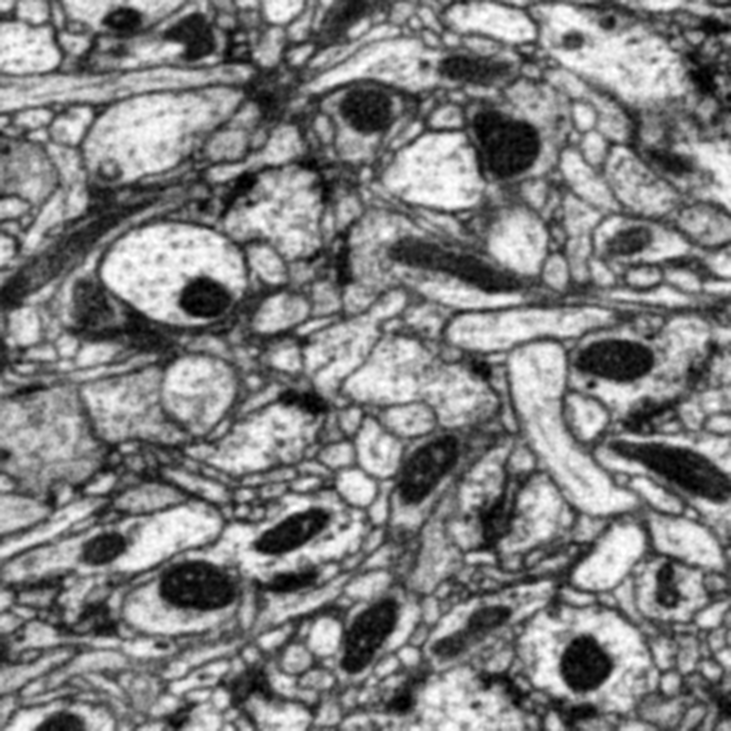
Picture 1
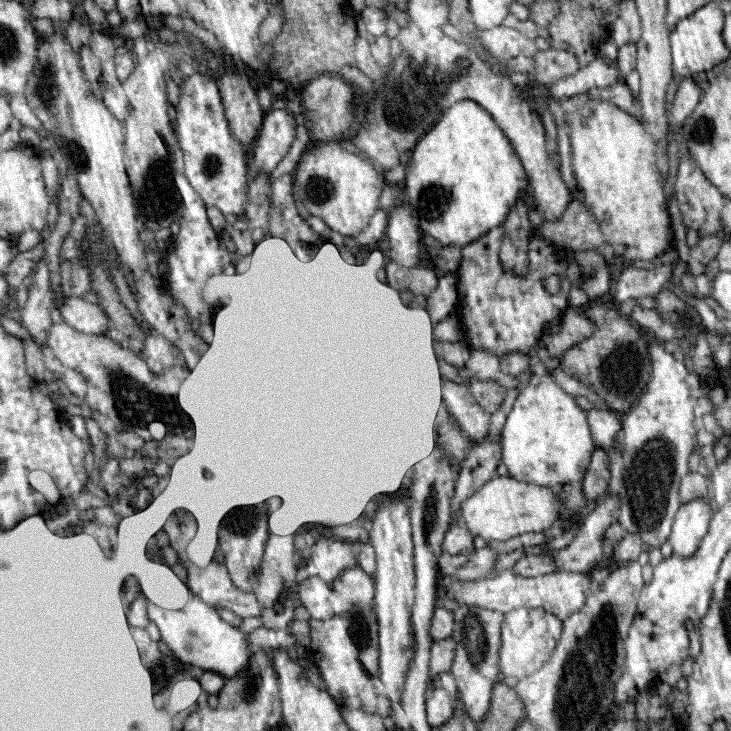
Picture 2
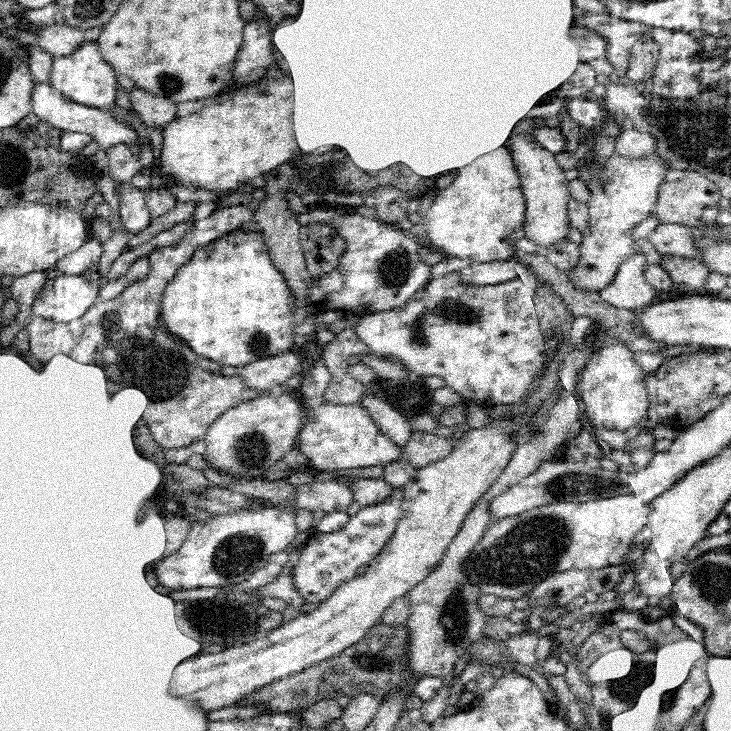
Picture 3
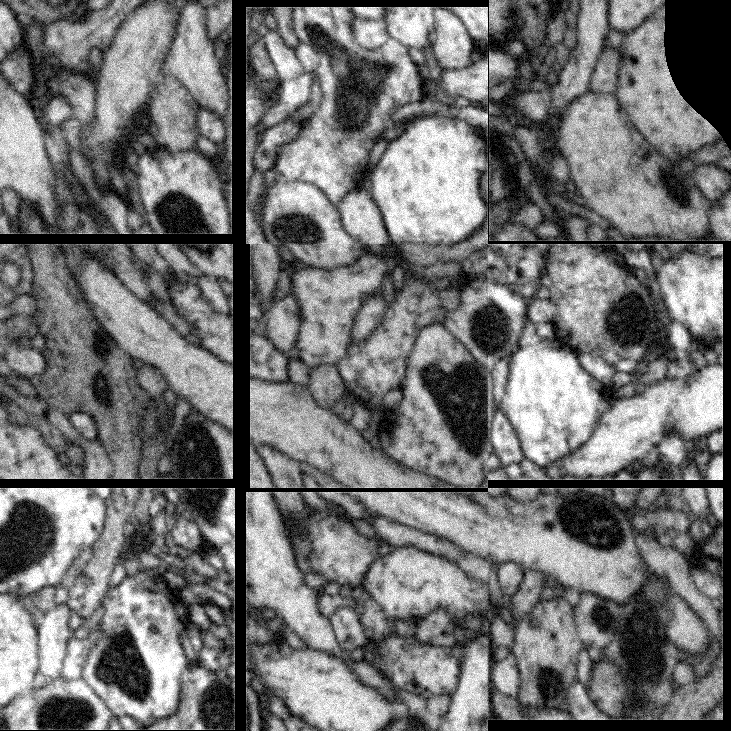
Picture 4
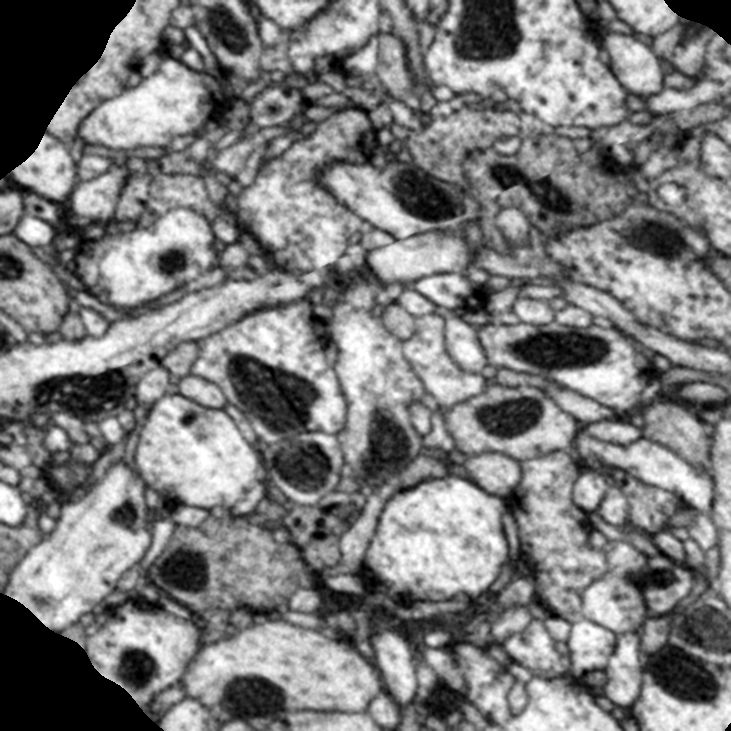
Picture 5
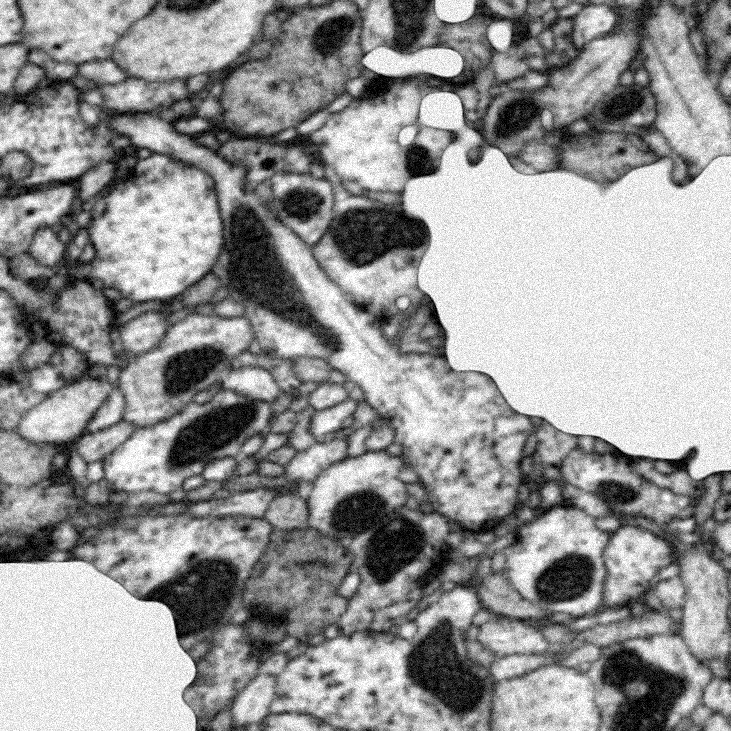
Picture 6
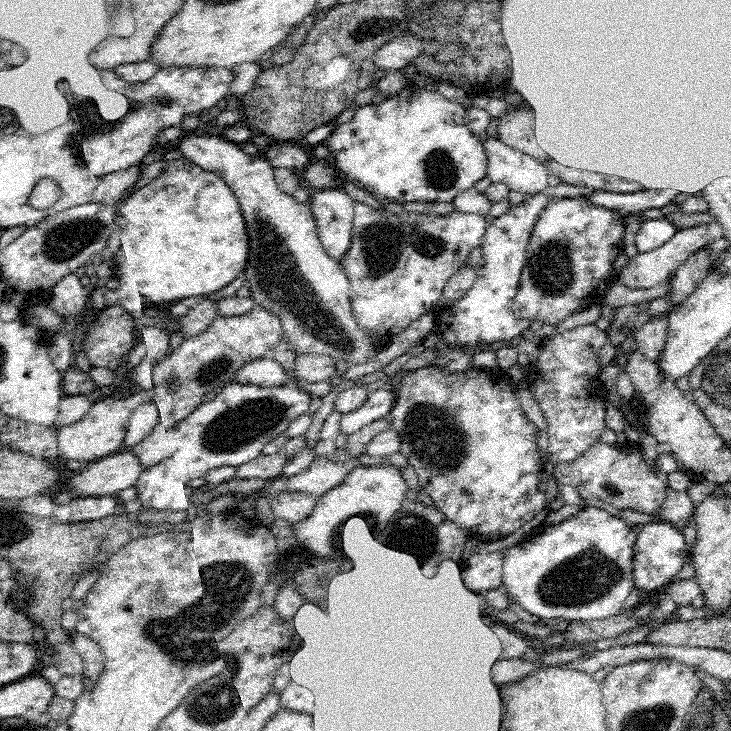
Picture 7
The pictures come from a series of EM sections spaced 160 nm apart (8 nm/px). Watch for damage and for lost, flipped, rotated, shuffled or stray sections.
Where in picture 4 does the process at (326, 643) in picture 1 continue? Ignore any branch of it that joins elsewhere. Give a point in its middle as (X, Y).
(29, 362)

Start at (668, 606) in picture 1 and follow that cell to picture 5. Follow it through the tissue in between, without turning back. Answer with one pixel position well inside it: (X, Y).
(224, 17)

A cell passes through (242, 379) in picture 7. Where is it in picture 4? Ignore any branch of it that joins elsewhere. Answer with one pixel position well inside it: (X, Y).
(281, 324)

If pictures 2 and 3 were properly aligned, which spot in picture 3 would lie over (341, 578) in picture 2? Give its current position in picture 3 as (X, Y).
(626, 388)

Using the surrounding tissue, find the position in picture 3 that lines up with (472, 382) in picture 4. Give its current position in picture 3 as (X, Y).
(442, 305)

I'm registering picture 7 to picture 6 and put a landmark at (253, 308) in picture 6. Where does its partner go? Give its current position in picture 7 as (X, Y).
(269, 312)

